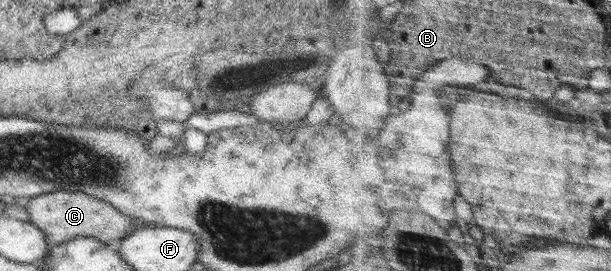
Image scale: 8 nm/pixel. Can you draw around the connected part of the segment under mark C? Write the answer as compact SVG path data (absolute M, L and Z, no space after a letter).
M56 191L30 197L27 201L29 221L46 235L48 245L57 245L71 238L90 237L104 243L117 243L141 226L141 221L122 214L109 202L80 192Z

